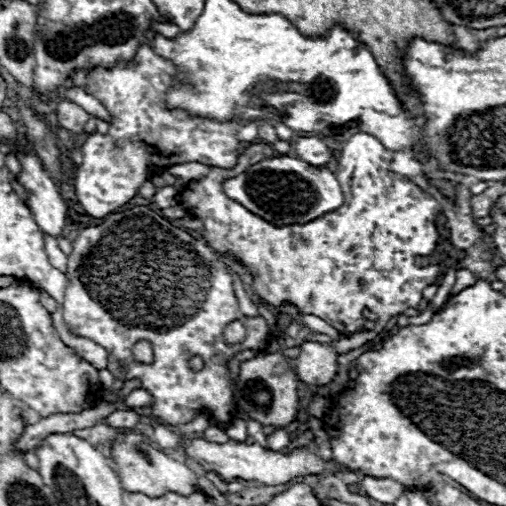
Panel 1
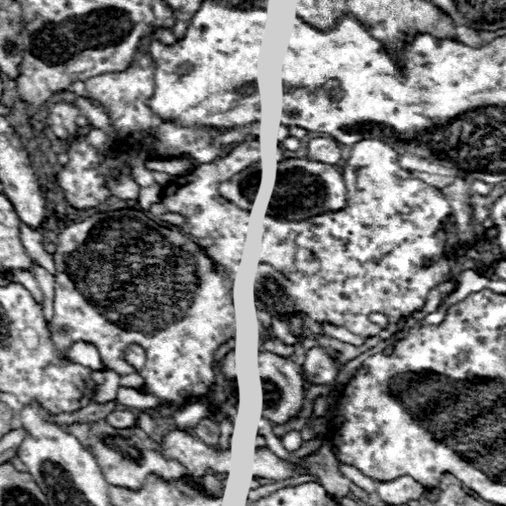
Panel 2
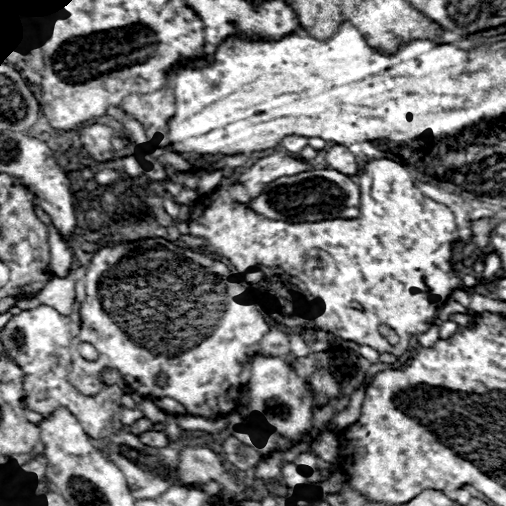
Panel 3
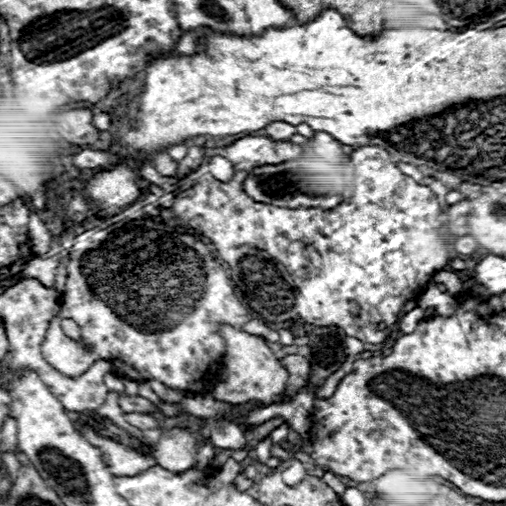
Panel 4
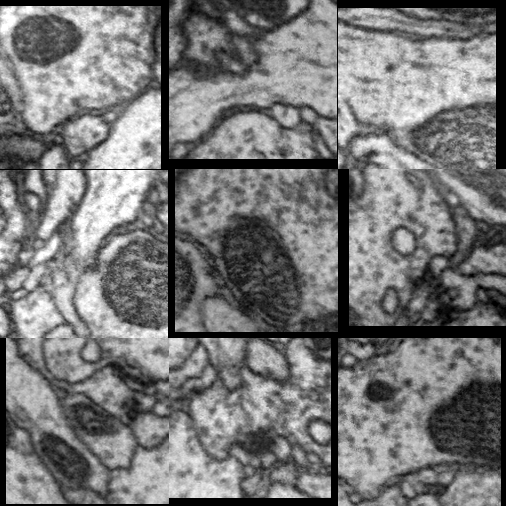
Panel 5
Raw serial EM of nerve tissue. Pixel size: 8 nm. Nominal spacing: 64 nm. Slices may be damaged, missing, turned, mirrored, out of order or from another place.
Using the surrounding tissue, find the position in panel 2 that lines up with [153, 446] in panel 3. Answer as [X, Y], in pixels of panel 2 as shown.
[125, 427]

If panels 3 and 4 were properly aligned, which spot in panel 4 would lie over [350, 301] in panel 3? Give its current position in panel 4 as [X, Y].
[337, 296]

